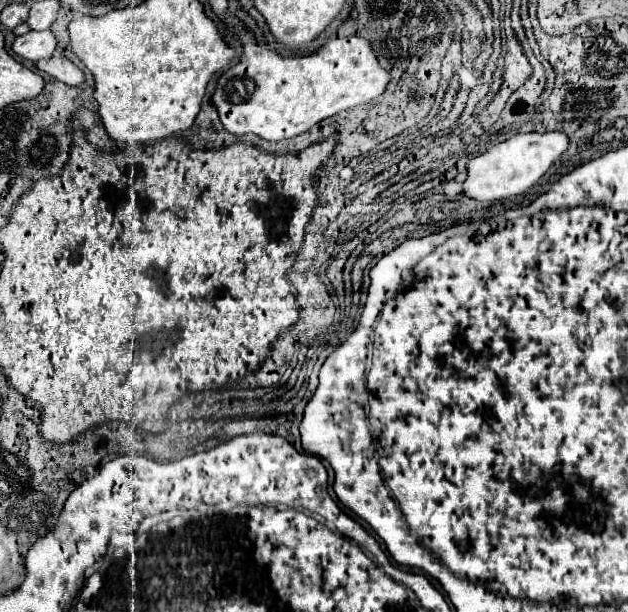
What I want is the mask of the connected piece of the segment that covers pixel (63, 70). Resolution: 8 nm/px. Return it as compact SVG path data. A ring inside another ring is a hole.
M54 54L52 58L48 60L38 60L36 66L40 70L44 70L46 74L54 76L56 80L64 82L64 84L70 84L70 86L80 86L84 82L84 72L72 62L68 60L66 56L62 54Z

